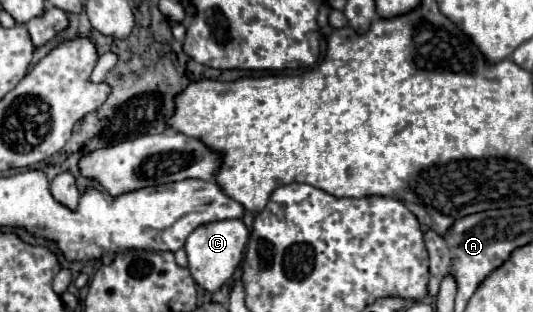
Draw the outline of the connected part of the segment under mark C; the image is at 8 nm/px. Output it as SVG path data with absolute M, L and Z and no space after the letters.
M226 219L200 225L194 229L186 239L186 255L188 255L188 269L194 281L208 293L218 291L230 277L234 275L236 267L240 265L248 243L248 229L240 219Z

